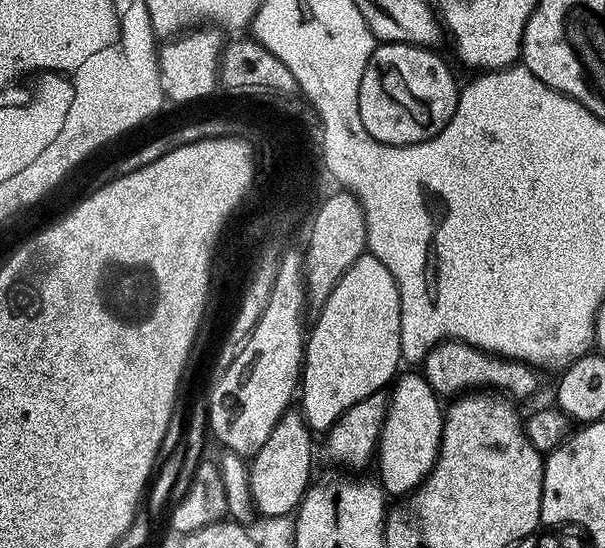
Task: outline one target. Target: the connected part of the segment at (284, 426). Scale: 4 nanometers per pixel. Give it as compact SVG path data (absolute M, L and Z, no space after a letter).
M289 410L271 430L271 438L251 458L249 485L253 507L262 517L286 516L296 509L311 483L314 433L300 411Z

